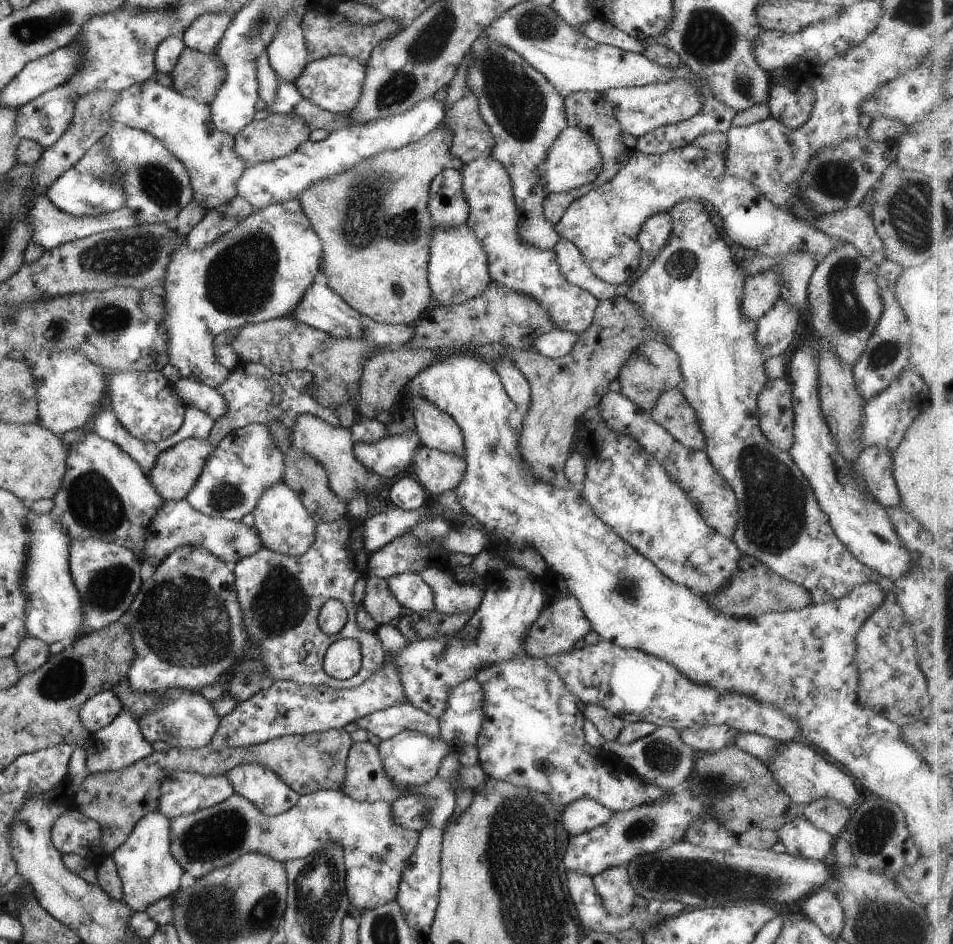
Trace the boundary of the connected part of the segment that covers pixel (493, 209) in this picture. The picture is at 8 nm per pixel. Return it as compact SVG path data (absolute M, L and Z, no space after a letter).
M491 157L478 158L465 164L461 174L462 187L470 206L465 224L483 245L491 282L498 282L508 290L534 298L536 304L542 306L552 318L554 329L574 334L588 330L599 302L586 290L568 283L553 250L538 250L526 242L520 242L520 234L516 230L519 211L512 194L512 182L504 166Z

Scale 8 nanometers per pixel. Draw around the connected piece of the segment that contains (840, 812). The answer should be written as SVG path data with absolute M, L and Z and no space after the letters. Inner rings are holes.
M820 798L811 804L802 807L802 816L812 826L837 839L850 818L848 806L836 802L832 798Z

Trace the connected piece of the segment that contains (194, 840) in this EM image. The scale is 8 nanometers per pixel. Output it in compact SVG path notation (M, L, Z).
M320 789L300 795L298 802L284 813L266 816L241 794L232 794L214 806L196 810L192 814L183 814L171 818L171 851L180 866L199 879L211 870L230 865L246 853L260 853L286 862L307 857L328 844L340 844L343 848L347 870L347 893L349 903L359 911L373 909L397 897L400 879L409 856L416 850L420 831L406 830L392 822L392 809L389 802L357 801L341 790Z

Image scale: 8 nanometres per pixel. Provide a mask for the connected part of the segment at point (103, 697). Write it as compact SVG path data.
M112 689L102 690L84 702L79 717L84 728L94 734L108 726L122 709L122 703Z

